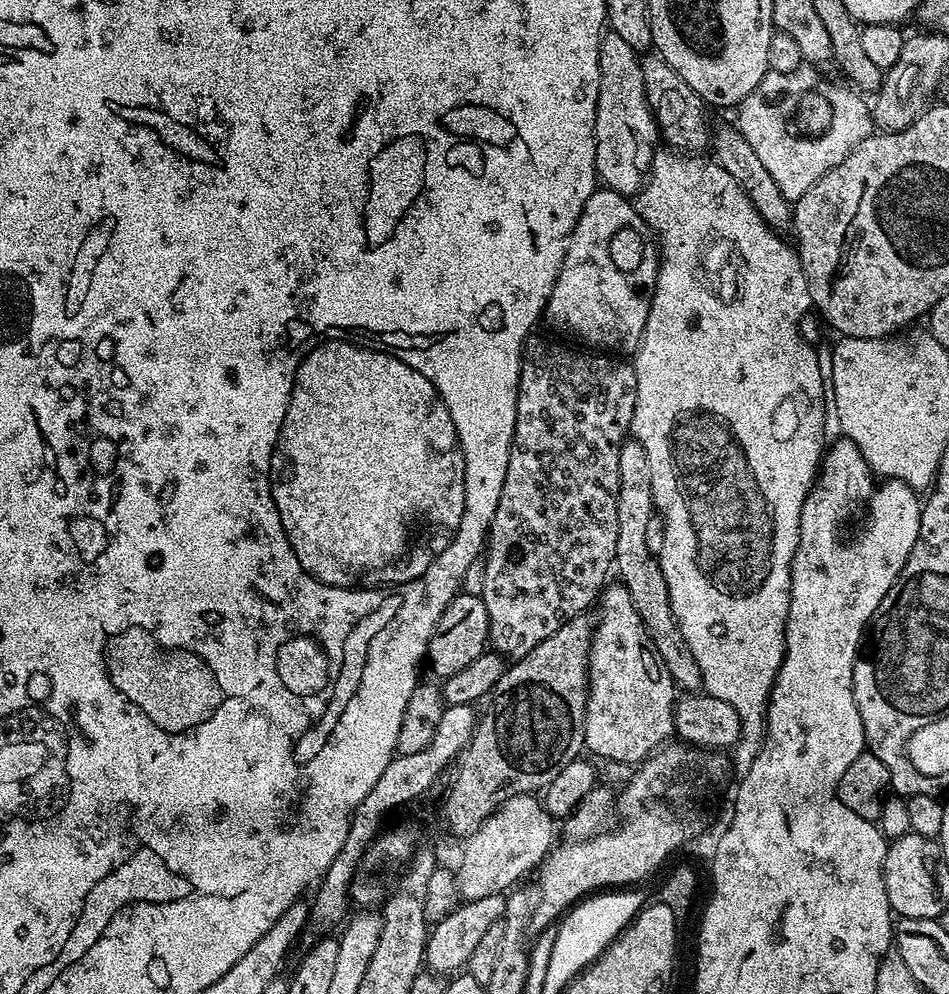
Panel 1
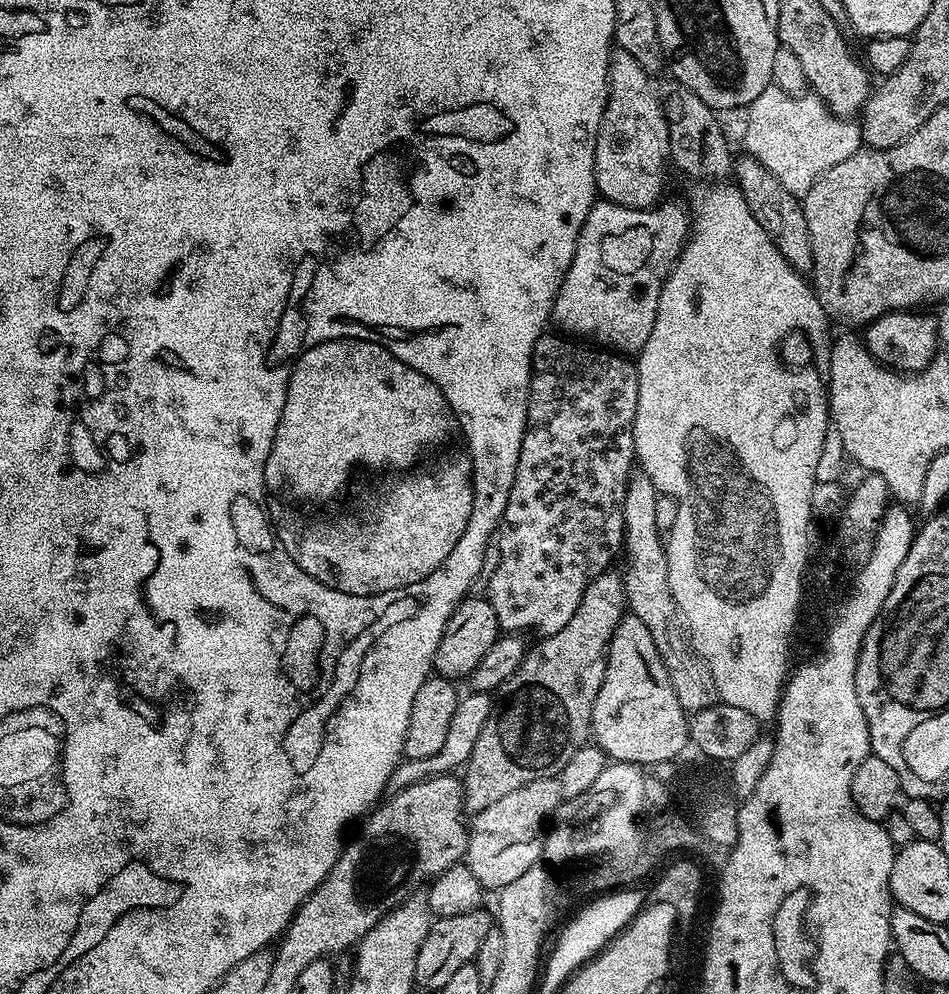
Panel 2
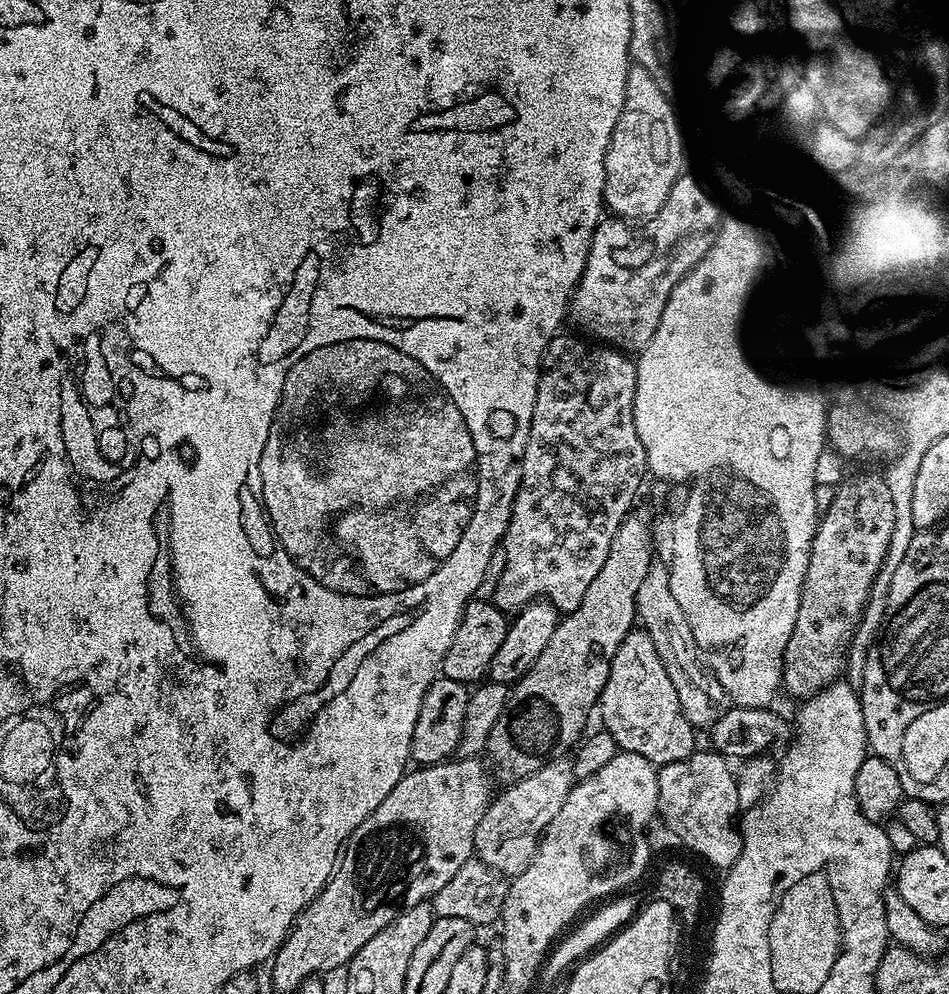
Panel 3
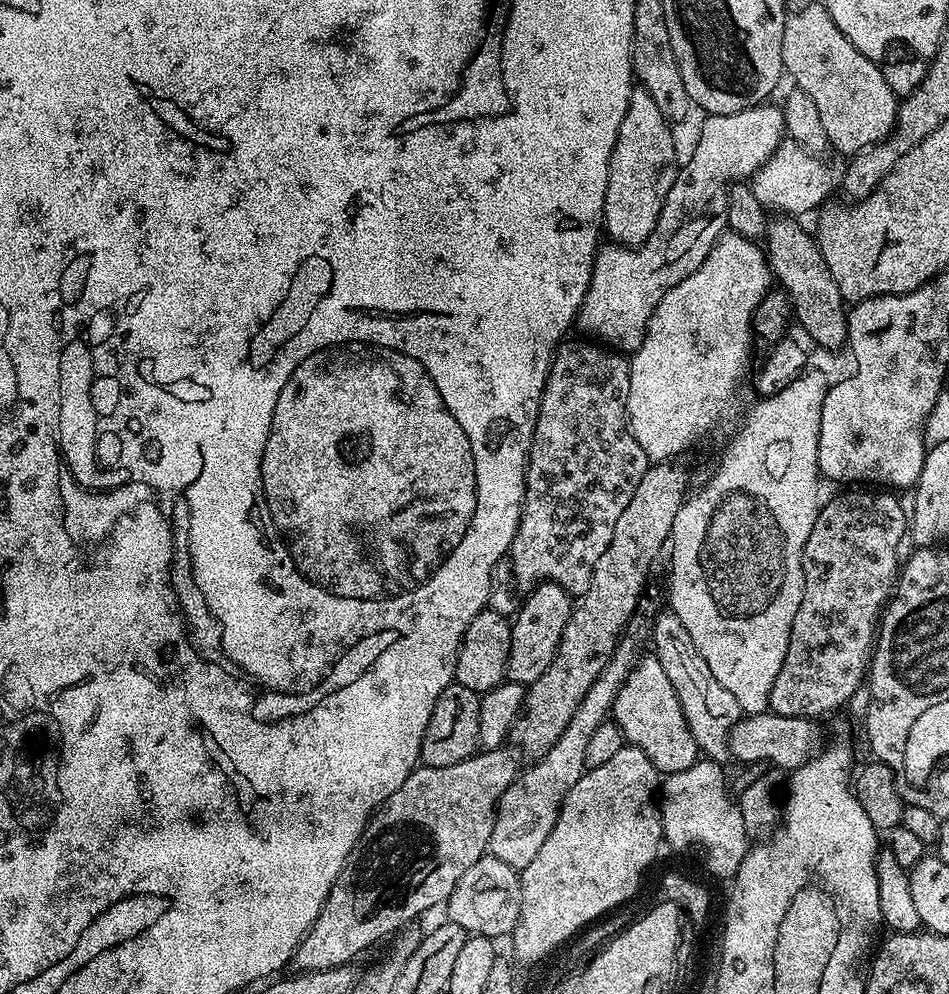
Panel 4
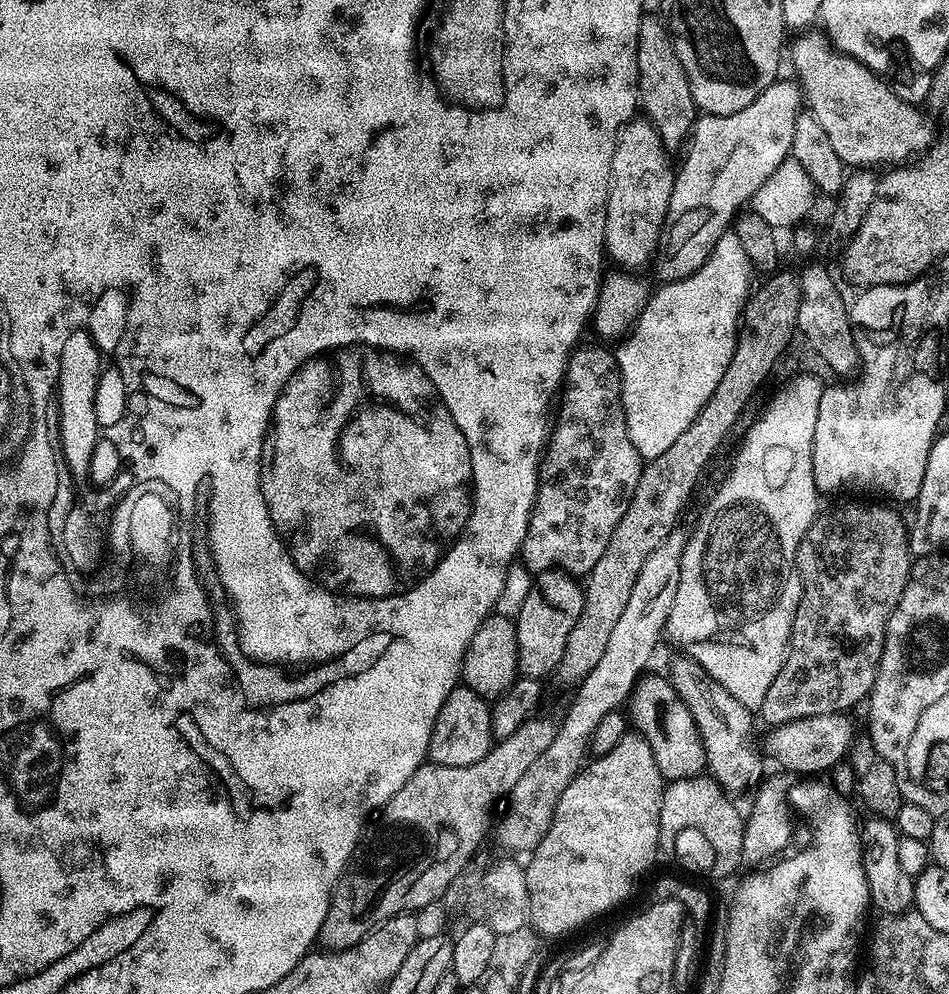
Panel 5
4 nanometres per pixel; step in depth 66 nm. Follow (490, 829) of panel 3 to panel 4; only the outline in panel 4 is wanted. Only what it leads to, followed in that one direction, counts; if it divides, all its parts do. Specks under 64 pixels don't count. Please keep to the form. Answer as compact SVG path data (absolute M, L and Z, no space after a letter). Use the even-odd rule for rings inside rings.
M621 639L616 645L614 654L608 665L598 674L594 686L586 690L586 698L574 710L574 718L570 718L570 726L562 732L558 742L550 746L550 750L539 757L528 769L517 775L514 783L502 794L499 804L496 805L494 826L490 830L488 839L488 852L511 868L523 870L538 854L542 842L546 842L546 834L554 830L554 822L560 813L564 795L584 775L584 759L586 758L586 745L598 730L603 720L609 719L614 702L618 698L618 690L632 673L632 668L637 662L640 644L636 640Z

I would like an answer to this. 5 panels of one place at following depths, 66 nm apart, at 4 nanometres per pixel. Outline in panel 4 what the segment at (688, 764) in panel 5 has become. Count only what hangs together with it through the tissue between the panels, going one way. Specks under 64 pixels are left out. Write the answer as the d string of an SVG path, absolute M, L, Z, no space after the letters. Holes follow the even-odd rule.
M654 654L637 659L632 673L618 690L610 716L622 730L625 741L631 747L640 748L657 772L669 774L686 770L697 761L694 734L690 734L690 726L686 726L686 714L682 714L678 694L674 694L674 686L670 686L670 678L666 678L666 670L662 670L662 662L658 662Z

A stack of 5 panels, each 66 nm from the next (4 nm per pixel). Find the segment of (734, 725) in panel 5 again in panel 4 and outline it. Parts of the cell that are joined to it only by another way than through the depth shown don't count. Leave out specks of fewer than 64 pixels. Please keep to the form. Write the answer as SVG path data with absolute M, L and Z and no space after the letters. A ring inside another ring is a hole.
M664 610L657 614L656 621L652 624L652 644L656 647L653 648L654 655L658 658L658 662L662 662L662 670L666 670L666 678L670 678L670 686L674 686L674 694L678 694L682 714L686 714L686 726L690 726L690 734L694 734L697 749L709 760L719 762L728 760L730 756L728 735L742 715L734 694L730 694L730 690L726 690L722 686L722 682L718 682L718 678L714 678L714 674L710 674L710 666L706 666L702 654L698 654L690 634L686 630L686 626L682 626L682 618L678 618L678 614L674 614L671 610Z

